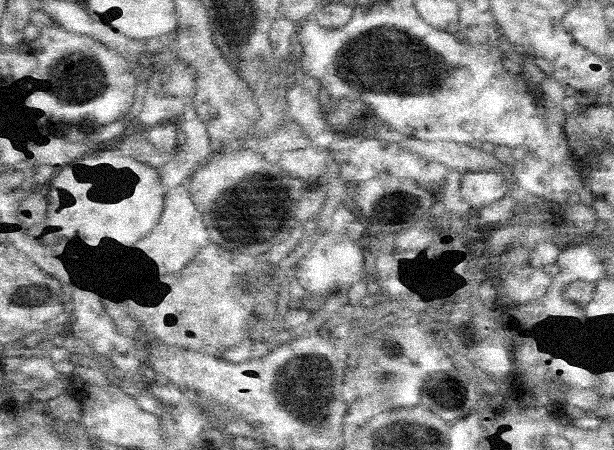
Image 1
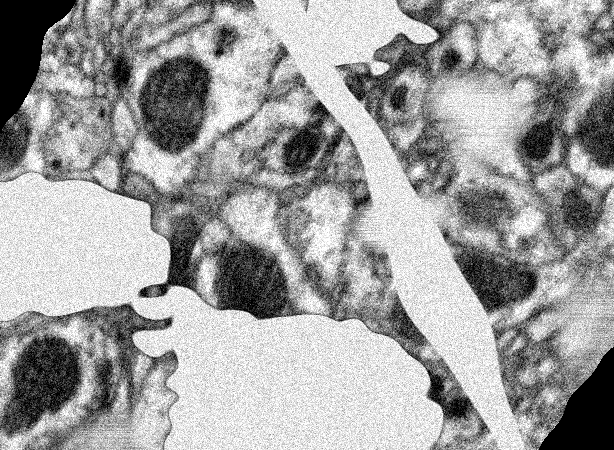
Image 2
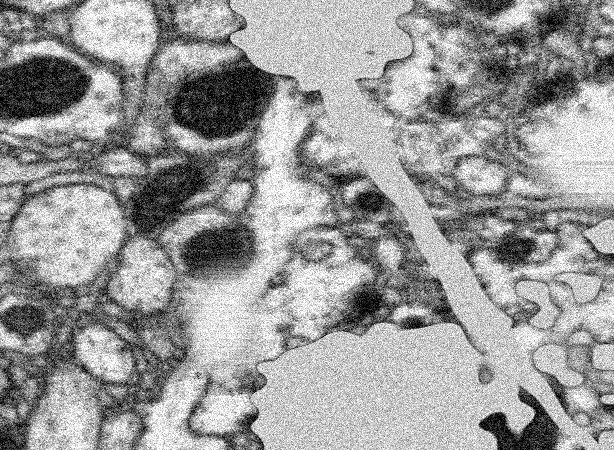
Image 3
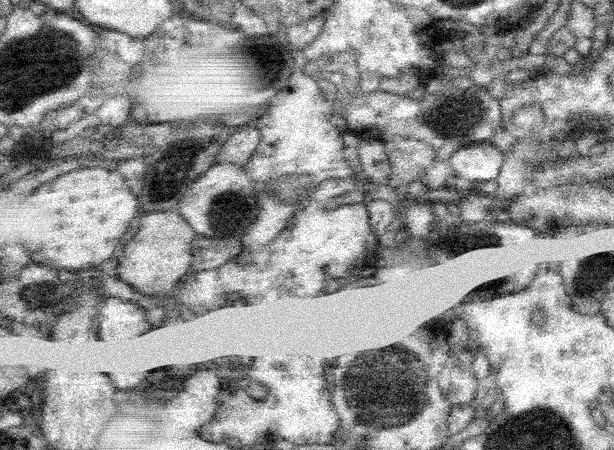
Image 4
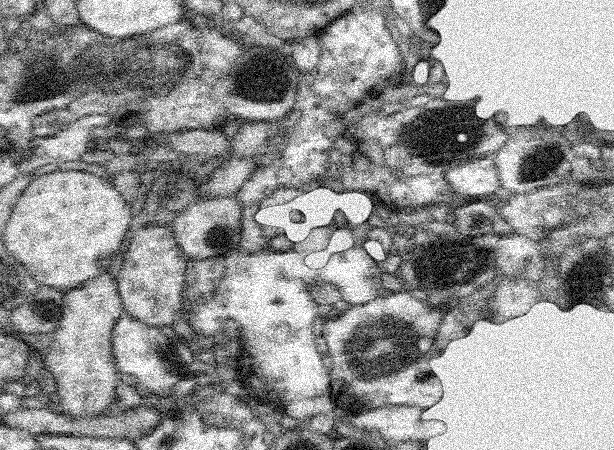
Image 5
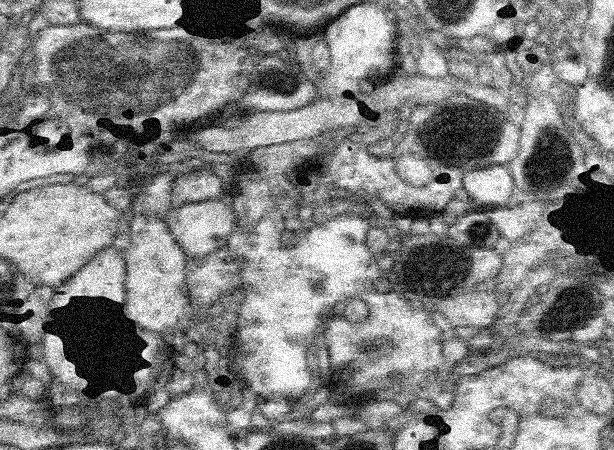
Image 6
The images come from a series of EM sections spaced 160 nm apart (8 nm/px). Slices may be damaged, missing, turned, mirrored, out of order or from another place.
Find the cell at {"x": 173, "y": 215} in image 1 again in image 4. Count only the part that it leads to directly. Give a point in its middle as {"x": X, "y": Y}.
{"x": 160, "y": 253}

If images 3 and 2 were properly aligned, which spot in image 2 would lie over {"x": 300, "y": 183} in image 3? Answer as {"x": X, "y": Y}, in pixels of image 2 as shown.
{"x": 234, "y": 190}

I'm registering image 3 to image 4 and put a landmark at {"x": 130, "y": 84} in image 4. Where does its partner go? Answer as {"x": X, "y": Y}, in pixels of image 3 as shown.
{"x": 121, "y": 110}

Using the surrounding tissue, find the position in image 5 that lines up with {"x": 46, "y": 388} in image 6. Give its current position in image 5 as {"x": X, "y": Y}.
{"x": 49, "y": 376}

